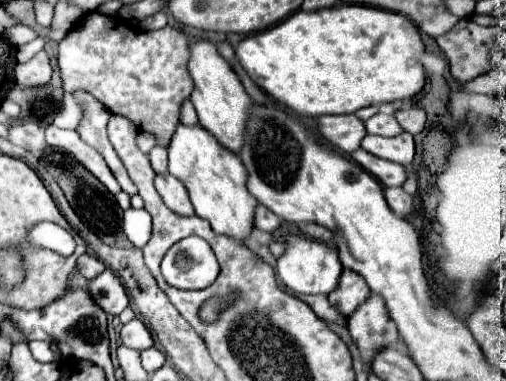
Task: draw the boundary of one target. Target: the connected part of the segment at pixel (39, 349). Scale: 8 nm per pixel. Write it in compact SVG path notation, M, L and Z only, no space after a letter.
M30 342L30 352L32 356L38 360L38 362L52 362L54 360L54 354L50 350L50 344L46 342Z

